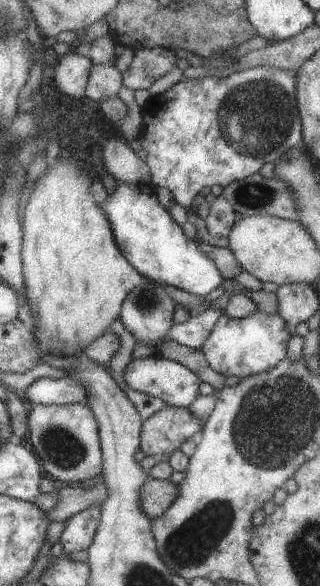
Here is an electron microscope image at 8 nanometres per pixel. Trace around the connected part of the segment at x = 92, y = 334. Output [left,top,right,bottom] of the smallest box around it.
[20,149,147,363]

